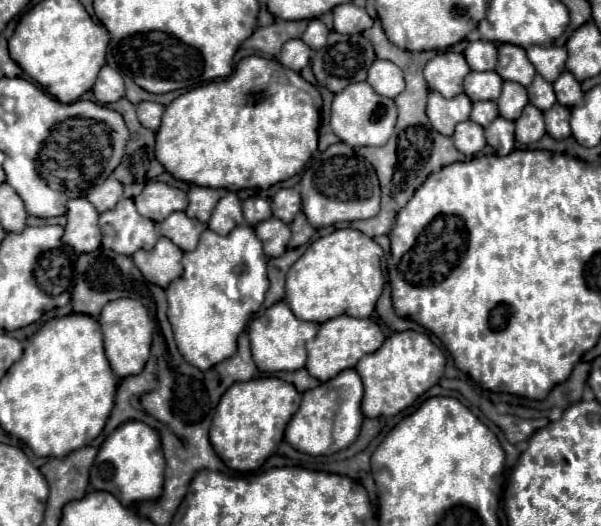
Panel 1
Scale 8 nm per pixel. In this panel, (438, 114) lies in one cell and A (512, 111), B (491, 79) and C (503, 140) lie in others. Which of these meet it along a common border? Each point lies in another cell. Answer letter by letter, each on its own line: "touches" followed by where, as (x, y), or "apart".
A: apart
B: touches (468, 97)
C: apart

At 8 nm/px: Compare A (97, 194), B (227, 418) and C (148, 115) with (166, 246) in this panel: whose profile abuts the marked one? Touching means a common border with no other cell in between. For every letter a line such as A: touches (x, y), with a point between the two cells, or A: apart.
A: apart
B: apart
C: apart

